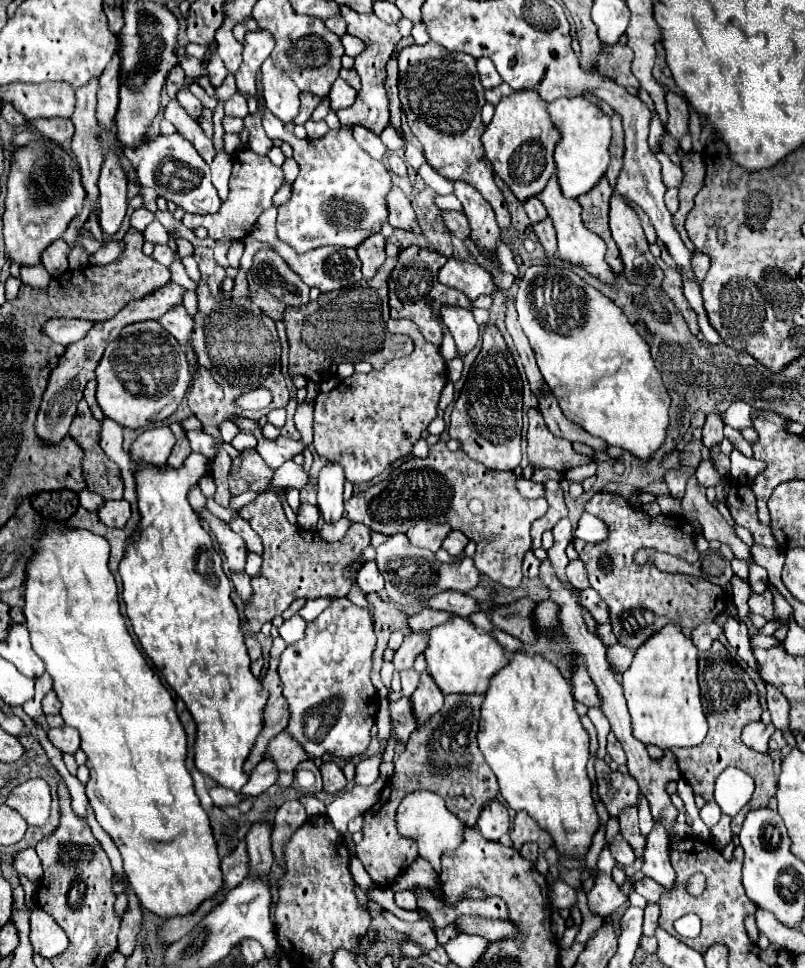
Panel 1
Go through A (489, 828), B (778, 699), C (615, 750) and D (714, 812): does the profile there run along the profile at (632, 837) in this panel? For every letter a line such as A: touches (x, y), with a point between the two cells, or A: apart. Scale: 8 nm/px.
A: apart
B: apart
C: apart
D: apart

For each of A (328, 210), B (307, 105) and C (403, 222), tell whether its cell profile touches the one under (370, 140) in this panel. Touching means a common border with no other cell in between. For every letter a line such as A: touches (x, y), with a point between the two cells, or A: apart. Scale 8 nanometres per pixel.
A: touches (363, 148)
B: apart
C: apart

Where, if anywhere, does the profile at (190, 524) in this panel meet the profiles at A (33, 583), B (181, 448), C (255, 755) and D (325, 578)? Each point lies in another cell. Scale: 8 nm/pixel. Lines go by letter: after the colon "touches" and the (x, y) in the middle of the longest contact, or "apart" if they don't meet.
A: touches (153, 667)
B: touches (182, 462)
C: touches (261, 729)
D: touches (241, 628)

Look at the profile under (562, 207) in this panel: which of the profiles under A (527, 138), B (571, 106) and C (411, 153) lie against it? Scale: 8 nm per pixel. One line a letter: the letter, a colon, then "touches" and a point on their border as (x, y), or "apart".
A: touches (546, 184)
B: touches (560, 189)
C: apart

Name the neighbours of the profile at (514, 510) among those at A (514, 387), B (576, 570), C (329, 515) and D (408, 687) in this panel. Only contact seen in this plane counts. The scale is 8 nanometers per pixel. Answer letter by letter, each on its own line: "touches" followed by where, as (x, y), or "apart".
A: touches (483, 464)
B: apart
C: touches (342, 508)
D: apart

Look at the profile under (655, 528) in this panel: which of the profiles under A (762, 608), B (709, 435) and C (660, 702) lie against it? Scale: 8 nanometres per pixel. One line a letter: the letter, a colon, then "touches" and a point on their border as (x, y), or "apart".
A: apart
B: apart
C: touches (662, 628)

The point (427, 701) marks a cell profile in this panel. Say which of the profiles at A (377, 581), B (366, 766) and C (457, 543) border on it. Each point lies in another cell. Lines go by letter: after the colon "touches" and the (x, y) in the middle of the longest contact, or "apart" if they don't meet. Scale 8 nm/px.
A: apart
B: apart
C: apart

